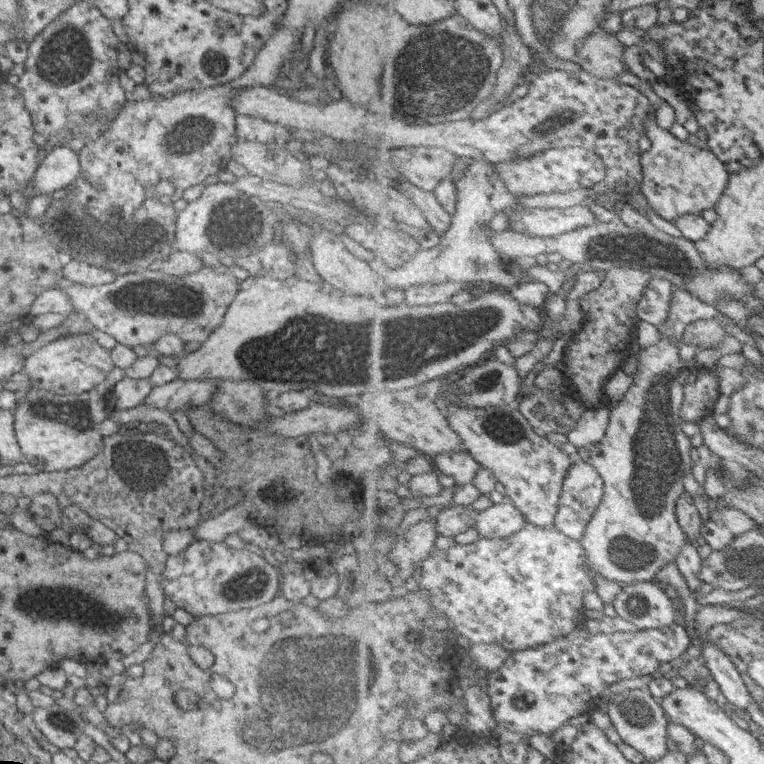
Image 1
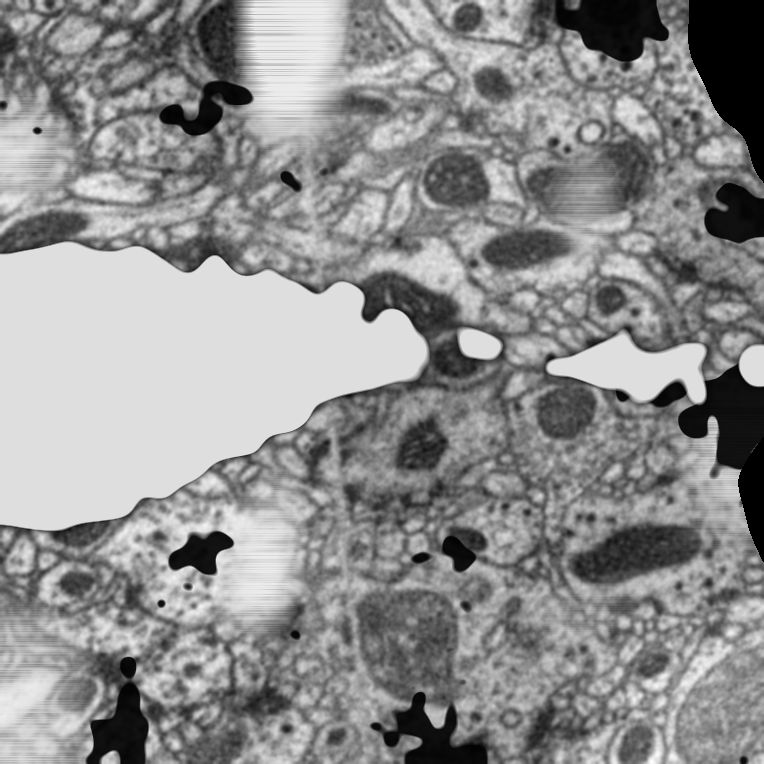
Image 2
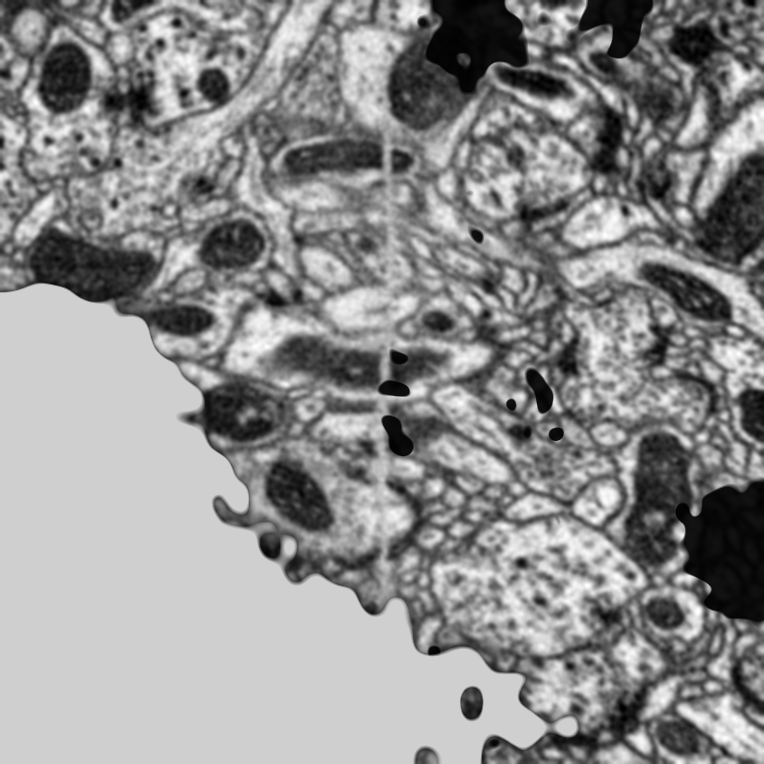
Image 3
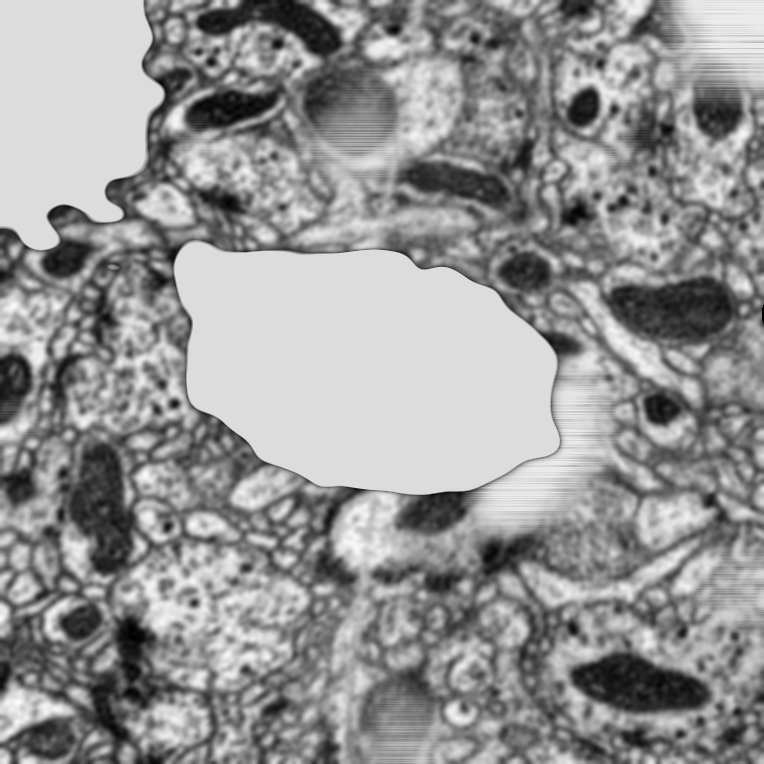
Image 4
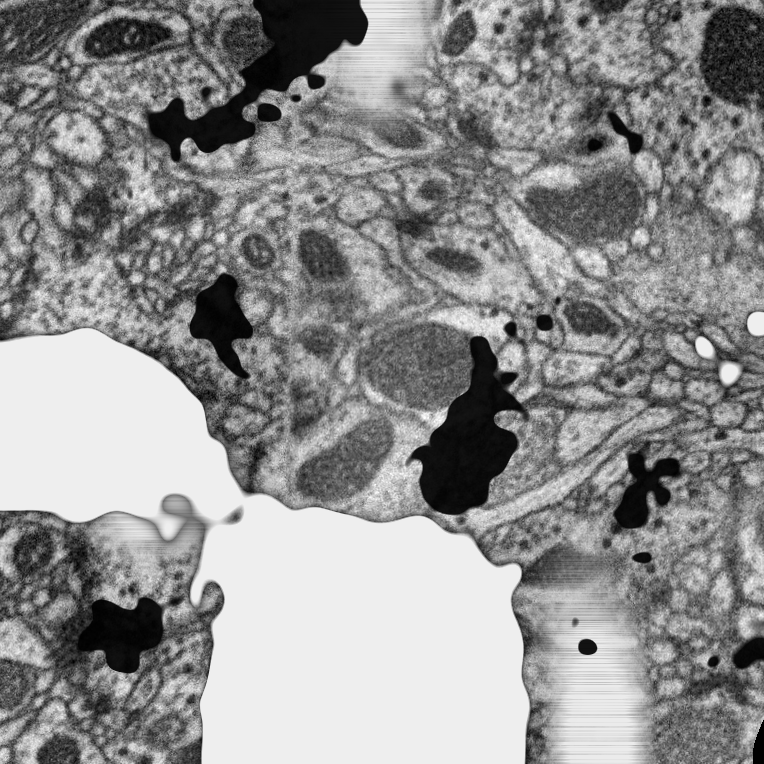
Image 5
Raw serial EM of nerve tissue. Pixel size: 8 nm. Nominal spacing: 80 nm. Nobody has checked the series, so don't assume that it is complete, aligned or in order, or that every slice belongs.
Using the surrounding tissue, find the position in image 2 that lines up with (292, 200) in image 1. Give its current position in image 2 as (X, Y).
(399, 156)

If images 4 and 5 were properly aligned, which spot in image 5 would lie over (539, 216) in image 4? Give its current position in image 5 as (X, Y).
(434, 137)

